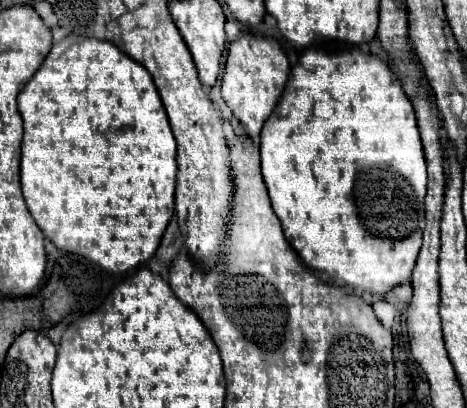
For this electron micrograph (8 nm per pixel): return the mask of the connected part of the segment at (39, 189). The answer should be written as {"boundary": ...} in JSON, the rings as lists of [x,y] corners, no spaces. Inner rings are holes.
{"boundary":[[[70,34],[64,40],[56,42],[46,56],[44,64],[38,68],[38,72],[32,76],[32,80],[24,86],[24,90],[18,94],[18,110],[24,120],[24,140],[22,140],[22,192],[24,200],[28,204],[30,214],[34,216],[40,230],[60,248],[72,254],[80,254],[90,262],[100,264],[110,274],[122,274],[134,268],[140,268],[146,264],[158,244],[160,238],[174,216],[174,186],[176,186],[176,140],[170,130],[166,110],[162,106],[162,100],[158,96],[158,90],[154,86],[154,80],[146,68],[142,68],[138,62],[134,62],[130,56],[120,52],[112,42],[104,42],[98,38],[86,38]]]}

